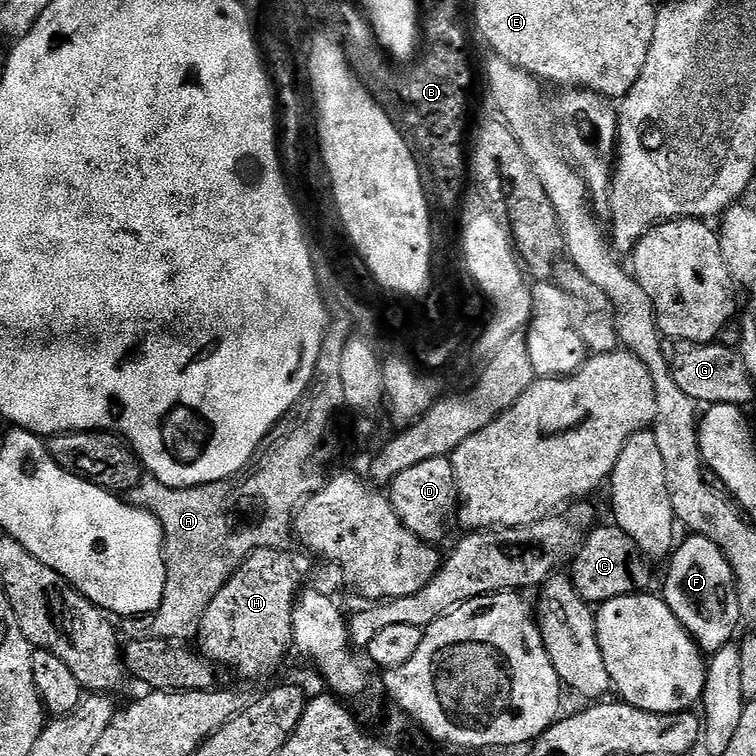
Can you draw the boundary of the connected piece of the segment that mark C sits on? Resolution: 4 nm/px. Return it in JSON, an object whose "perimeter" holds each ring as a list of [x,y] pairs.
{"perimeter":[[[608,522],[605,528],[596,528],[587,533],[584,542],[570,561],[570,575],[574,590],[586,603],[593,606],[605,604],[607,600],[634,596],[649,591],[652,584],[652,568],[649,557],[615,523]]]}

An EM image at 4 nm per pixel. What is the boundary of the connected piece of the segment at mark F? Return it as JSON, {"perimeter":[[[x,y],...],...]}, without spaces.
{"perimeter":[[[695,534],[685,535],[685,540],[681,539],[675,545],[674,551],[667,561],[668,573],[664,576],[664,592],[662,599],[668,603],[670,610],[674,610],[674,618],[682,622],[682,626],[691,634],[693,640],[700,645],[700,651],[705,654],[716,652],[723,644],[729,643],[736,632],[736,627],[741,627],[740,607],[738,606],[738,594],[736,593],[736,579],[734,570],[722,554],[722,550],[710,538],[697,536]]]}

